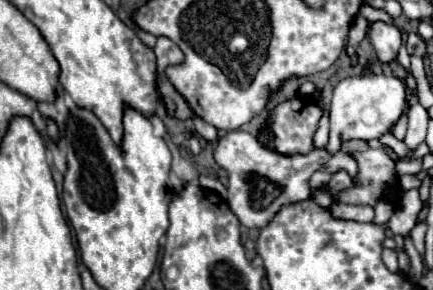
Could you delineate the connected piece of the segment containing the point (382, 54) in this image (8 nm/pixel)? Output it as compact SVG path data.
M375 22L369 28L371 44L377 52L379 64L391 64L397 58L401 48L401 32L395 26L387 26L383 22Z

